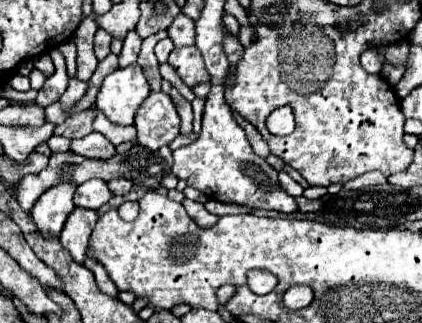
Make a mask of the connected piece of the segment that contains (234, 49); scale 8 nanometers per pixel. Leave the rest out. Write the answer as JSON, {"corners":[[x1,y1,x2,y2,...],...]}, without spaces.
{"corners":[[227,34,225,36,225,42,223,42,223,50,227,52,227,60,231,60,231,70,229,72,233,72,233,68,235,68,235,64,239,62,239,56,243,56,243,46,239,44,239,40,235,38,235,36,231,36,231,34]]}

